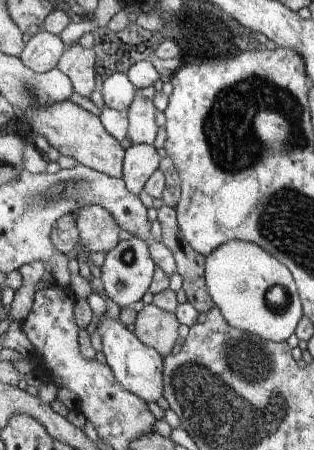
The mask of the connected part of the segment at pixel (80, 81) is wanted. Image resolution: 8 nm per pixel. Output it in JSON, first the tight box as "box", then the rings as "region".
{"box":[57,45,97,98],"region":[[[73,45],[70,49],[66,48],[66,51],[64,51],[64,54],[60,57],[57,68],[60,69],[64,75],[70,77],[72,86],[78,95],[90,98],[97,84],[96,63],[95,52],[92,48],[84,48],[82,45]]]}

